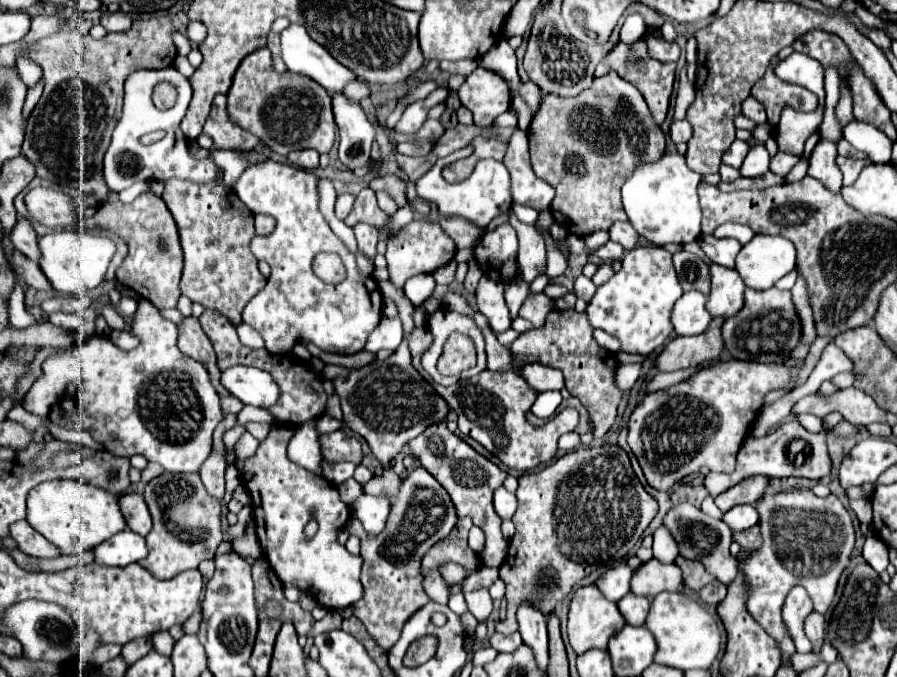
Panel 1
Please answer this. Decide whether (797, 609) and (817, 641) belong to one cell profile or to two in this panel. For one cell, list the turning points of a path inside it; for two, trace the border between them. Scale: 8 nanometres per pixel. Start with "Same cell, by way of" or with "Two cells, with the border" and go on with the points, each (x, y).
Two cells, with the border (812, 651), (811, 641), (808, 641), (807, 635), (804, 633), (804, 619), (814, 609)

